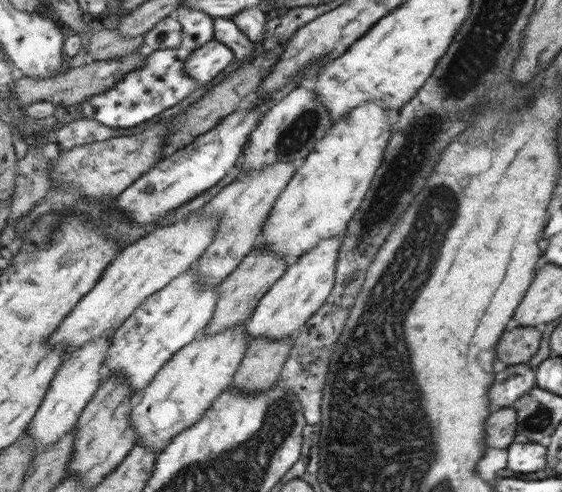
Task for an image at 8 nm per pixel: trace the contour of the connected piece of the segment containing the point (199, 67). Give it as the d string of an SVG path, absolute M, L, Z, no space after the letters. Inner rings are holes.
M214 39L194 51L185 65L185 73L204 86L218 77L220 71L224 71L234 58L236 57L231 47Z

